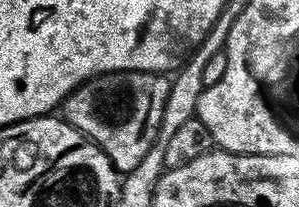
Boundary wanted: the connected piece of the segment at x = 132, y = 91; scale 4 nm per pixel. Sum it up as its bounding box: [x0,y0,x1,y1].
[60,72,170,174]

